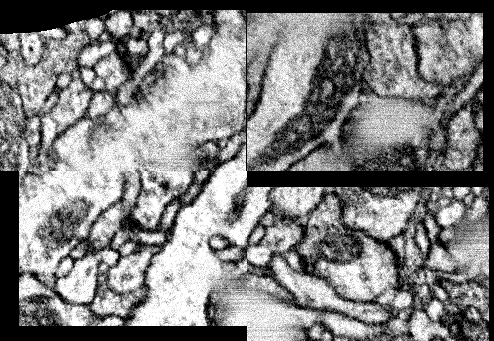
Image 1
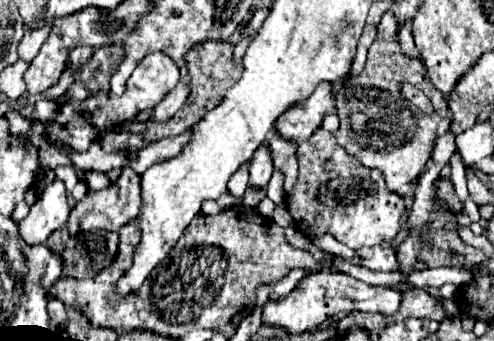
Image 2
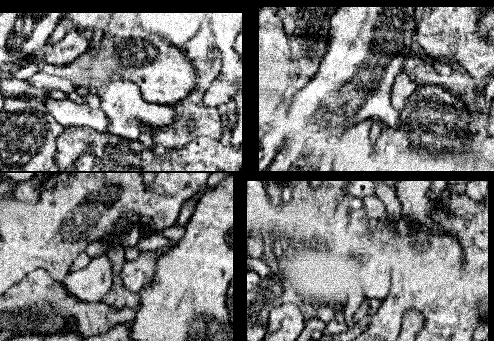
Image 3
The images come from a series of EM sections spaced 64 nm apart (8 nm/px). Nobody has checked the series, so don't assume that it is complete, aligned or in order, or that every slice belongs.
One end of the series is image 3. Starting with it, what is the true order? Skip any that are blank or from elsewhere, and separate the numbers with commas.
3, 1, 2

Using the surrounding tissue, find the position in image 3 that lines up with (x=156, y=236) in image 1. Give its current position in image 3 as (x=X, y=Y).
(x=173, y=229)

